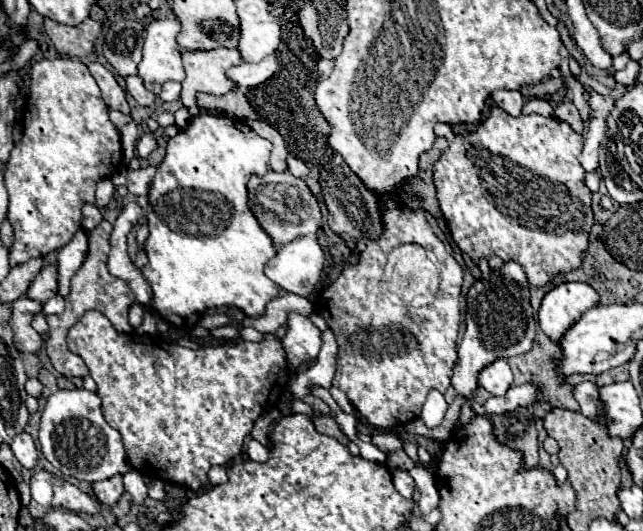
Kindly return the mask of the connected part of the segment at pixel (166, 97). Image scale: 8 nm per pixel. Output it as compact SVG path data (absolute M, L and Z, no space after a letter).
M167 82L159 96L163 98L163 102L175 102L175 100L179 100L179 92L181 92L181 84L179 82Z

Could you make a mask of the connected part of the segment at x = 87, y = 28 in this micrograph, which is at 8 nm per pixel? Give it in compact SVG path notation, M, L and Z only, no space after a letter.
M45 18L45 30L61 54L67 54L71 58L83 58L91 54L97 42L97 34L101 32L101 24L85 18L77 26L65 26Z

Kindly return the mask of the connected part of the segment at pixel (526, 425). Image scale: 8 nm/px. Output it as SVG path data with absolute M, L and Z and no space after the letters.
M515 408L505 414L493 414L489 418L493 422L493 434L497 434L497 442L505 442L505 446L513 446L513 450L521 450L525 458L525 470L537 466L537 430L535 418L527 408Z

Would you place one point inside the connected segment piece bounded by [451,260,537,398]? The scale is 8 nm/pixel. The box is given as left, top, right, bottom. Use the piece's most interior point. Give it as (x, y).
(499, 319)

